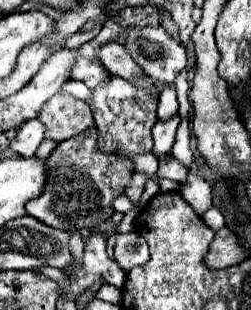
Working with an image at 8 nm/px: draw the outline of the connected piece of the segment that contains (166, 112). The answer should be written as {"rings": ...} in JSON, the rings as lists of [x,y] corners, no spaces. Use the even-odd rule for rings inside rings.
{"rings":[[[166,86],[162,90],[162,94],[160,94],[160,100],[158,100],[158,120],[166,122],[166,120],[170,120],[176,114],[178,114],[176,90],[174,90],[174,86]]]}

